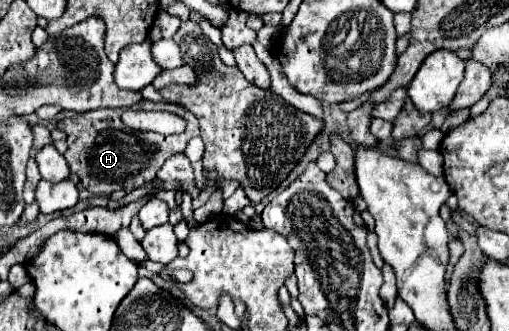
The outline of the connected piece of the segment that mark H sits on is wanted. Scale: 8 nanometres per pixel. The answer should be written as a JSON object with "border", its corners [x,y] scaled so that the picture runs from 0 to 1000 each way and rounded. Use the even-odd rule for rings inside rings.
{"border":[[[324,314],[328,338],[340,338],[356,350],[367,381],[356,405],[344,411],[246,411],[246,375],[238,369],[238,332],[218,326],[191,326],[179,338],[147,344],[139,356],[128,356],[112,375],[116,393],[132,399],[132,459],[128,483],[136,489],[143,526],[155,532],[167,574],[179,586],[218,586],[230,574],[257,580],[265,568],[277,568],[281,556],[297,550],[305,526],[312,520],[316,495],[332,471],[356,465],[367,441],[367,429],[383,411],[391,411],[391,375],[387,356],[371,350],[371,332],[348,320],[348,314]]]}

